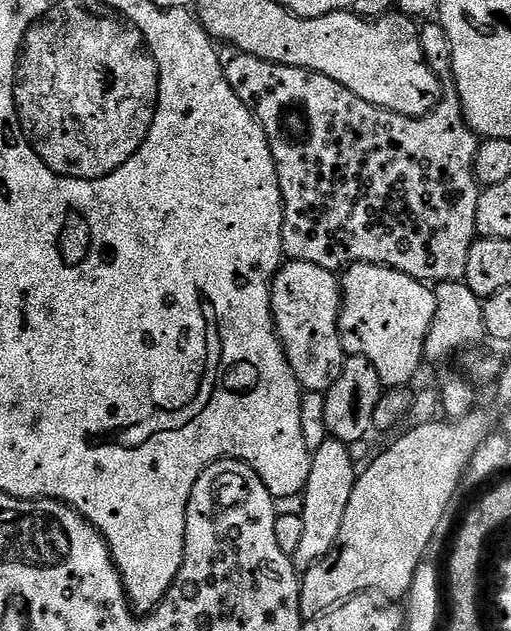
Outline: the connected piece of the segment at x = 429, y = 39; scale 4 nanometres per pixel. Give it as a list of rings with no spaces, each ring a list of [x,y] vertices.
[[[439,23],[428,24],[432,25],[419,30],[420,46],[424,49],[424,58],[442,82],[442,96],[425,117],[403,117],[387,113],[377,105],[355,100],[342,83],[334,83],[334,79],[321,73],[275,65],[231,47],[219,50],[226,83],[230,83],[238,99],[252,97],[254,81],[264,77],[268,81],[282,81],[282,87],[290,87],[294,99],[302,103],[280,111],[278,129],[264,129],[274,155],[280,194],[284,200],[282,247],[287,260],[314,263],[333,271],[343,271],[358,263],[385,265],[425,283],[464,280],[470,247],[478,239],[476,216],[482,192],[482,186],[474,175],[478,138],[464,121],[456,80],[452,78],[450,39]]]

